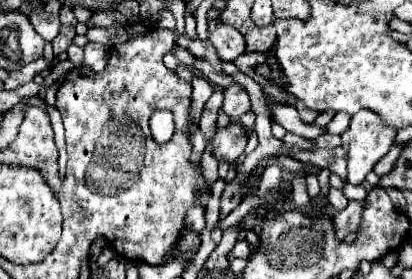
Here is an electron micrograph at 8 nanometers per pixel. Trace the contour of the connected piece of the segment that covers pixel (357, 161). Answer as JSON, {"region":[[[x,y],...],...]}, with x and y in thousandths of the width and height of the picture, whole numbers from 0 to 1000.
{"region":[[[874,391],[830,477],[845,570],[845,656],[874,663],[903,599],[947,541],[961,462],[937,448],[903,391]]]}

